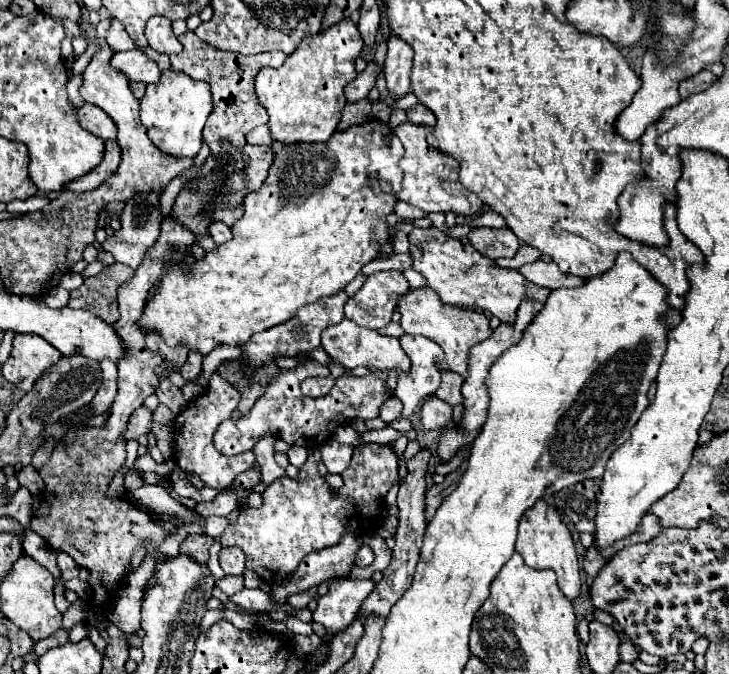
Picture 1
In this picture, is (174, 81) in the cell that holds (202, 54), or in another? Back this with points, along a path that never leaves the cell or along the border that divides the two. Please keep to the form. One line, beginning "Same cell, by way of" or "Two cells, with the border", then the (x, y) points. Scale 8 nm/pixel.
Two cells, with the border (172, 67), (177, 71), (185, 72), (194, 80), (208, 82), (211, 86), (213, 110), (205, 123), (203, 140)

